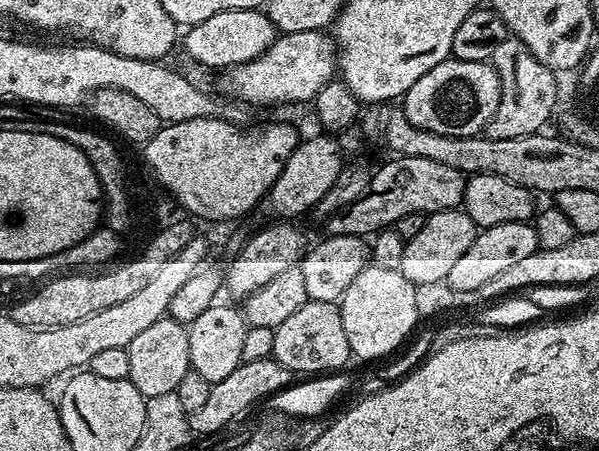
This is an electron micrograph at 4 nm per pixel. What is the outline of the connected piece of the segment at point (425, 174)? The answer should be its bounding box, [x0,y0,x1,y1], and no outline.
[327,156,466,238]

